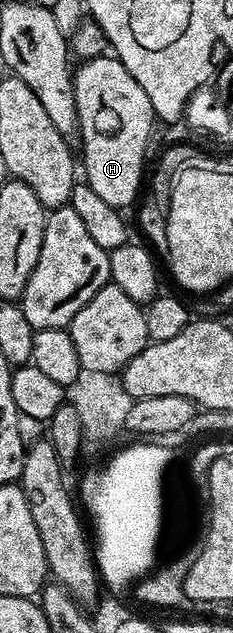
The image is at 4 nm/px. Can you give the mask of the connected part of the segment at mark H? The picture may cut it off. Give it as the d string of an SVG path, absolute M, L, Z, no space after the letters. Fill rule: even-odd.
M105 54L85 60L74 72L76 86L77 114L79 116L78 136L84 139L84 164L82 160L82 176L87 184L110 206L124 210L127 204L135 205L140 192L140 179L144 176L146 161L146 142L154 135L154 113L150 106L150 98L146 98L146 90L134 82L130 70L122 66L115 55Z

